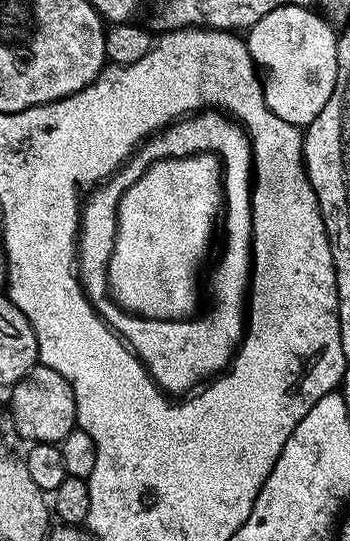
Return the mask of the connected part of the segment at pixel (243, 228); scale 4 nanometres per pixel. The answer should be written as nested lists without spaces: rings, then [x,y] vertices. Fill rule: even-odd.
[[[198,112],[146,138],[135,152],[129,155],[116,174],[92,187],[84,199],[77,231],[77,276],[86,280],[100,270],[105,299],[94,301],[93,311],[133,351],[159,389],[170,396],[185,396],[220,375],[233,361],[233,355],[243,341],[247,295],[241,288],[249,286],[253,269],[253,147],[240,122],[221,112]],[[189,154],[215,154],[220,157],[225,243],[221,246],[221,259],[214,266],[212,257],[206,256],[197,262],[197,270],[193,270],[193,310],[169,320],[157,318],[157,314],[141,314],[141,310],[133,310],[133,306],[125,306],[125,302],[117,298],[117,290],[113,290],[111,252],[115,248],[119,204],[127,190],[135,184],[141,166],[138,156],[160,160],[185,158]]]

